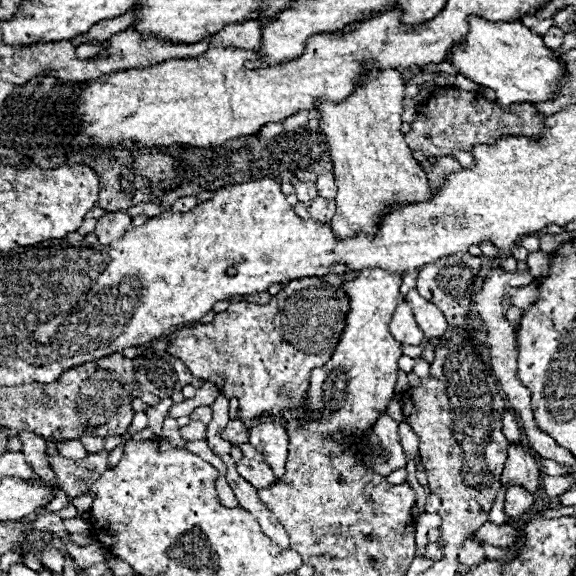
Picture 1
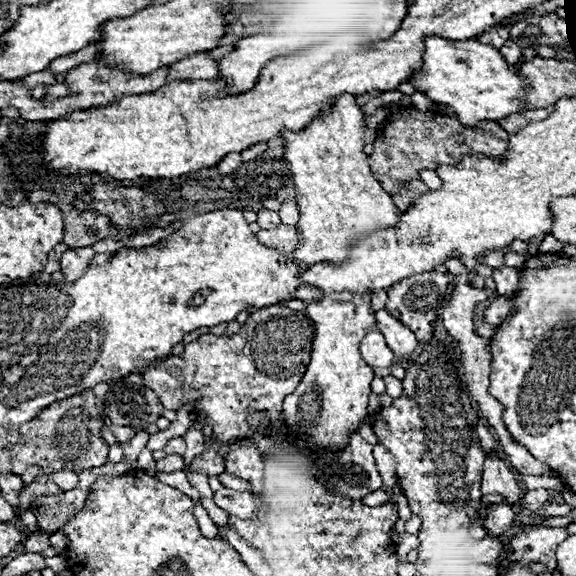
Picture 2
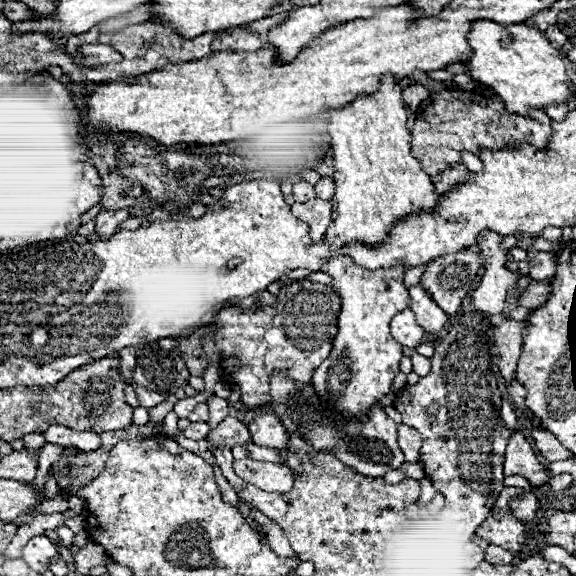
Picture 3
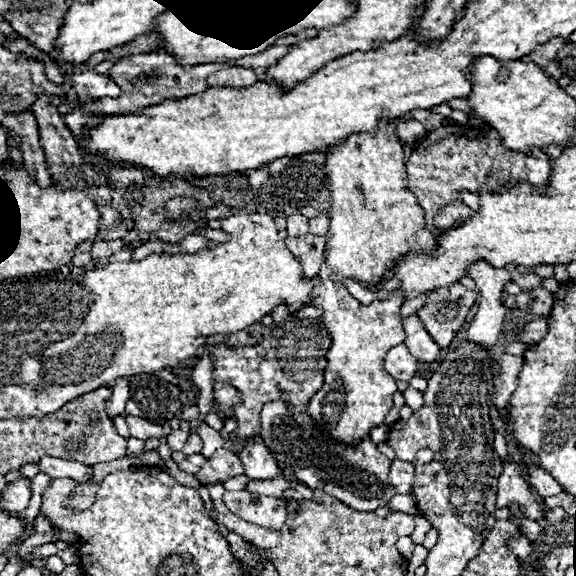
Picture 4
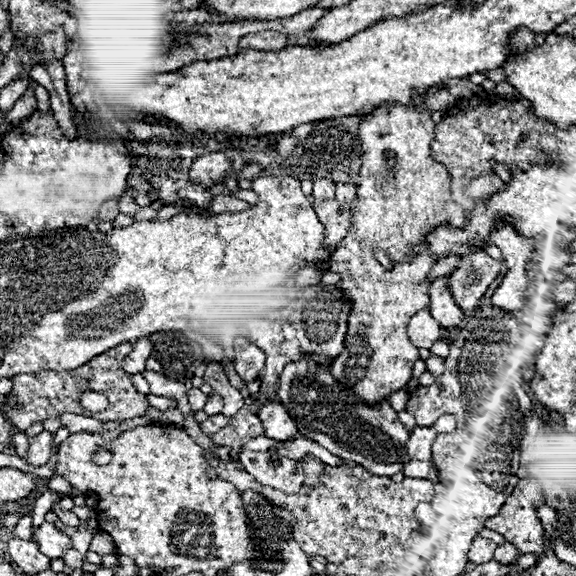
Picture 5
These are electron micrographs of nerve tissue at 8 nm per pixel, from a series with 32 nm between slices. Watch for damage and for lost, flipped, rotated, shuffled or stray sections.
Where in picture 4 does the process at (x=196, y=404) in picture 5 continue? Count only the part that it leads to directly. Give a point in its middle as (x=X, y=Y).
(x=177, y=439)

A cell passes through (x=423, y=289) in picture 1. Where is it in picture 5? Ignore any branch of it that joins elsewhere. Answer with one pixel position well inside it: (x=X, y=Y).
(x=477, y=271)

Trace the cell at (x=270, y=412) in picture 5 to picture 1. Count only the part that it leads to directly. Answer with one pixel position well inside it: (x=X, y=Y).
(x=269, y=435)

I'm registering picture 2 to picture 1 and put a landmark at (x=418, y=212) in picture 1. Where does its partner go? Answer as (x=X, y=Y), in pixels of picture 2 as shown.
(x=382, y=233)

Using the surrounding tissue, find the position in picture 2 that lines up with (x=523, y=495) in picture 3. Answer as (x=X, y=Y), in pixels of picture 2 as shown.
(x=502, y=511)

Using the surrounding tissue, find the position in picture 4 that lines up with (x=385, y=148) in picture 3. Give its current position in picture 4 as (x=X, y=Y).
(x=380, y=182)

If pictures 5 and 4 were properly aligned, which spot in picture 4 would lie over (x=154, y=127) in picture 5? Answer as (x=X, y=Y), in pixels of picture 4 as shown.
(x=125, y=169)

